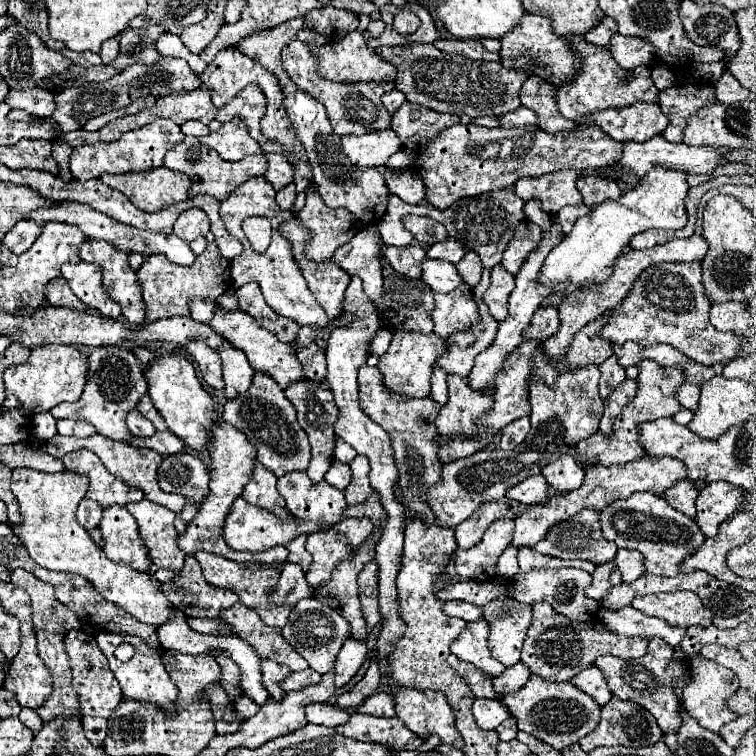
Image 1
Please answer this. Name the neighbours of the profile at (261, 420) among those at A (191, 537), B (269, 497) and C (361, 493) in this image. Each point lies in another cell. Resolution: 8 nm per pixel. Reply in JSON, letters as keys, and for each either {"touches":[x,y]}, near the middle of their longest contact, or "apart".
{"A":{"touches":[243,432]},"B":{"touches":[267,469]},"C":"apart"}

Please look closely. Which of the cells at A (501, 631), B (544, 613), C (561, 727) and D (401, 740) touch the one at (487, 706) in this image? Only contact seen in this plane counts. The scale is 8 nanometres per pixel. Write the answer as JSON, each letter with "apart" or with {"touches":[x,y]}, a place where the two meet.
{"A":"apart","B":"apart","C":{"touches":[506,705]},"D":"apart"}

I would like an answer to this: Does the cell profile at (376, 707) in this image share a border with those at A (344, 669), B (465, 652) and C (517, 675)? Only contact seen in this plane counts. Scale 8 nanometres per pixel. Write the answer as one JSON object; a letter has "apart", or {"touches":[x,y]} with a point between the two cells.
{"A":"apart","B":"apart","C":"apart"}

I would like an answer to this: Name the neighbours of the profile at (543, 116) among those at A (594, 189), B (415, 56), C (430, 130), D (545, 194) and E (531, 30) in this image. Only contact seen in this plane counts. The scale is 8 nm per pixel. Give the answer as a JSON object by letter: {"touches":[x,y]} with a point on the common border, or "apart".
{"A":"apart","B":{"touches":[519,91]},"C":"apart","D":"apart","E":{"touches":[538,77]}}

